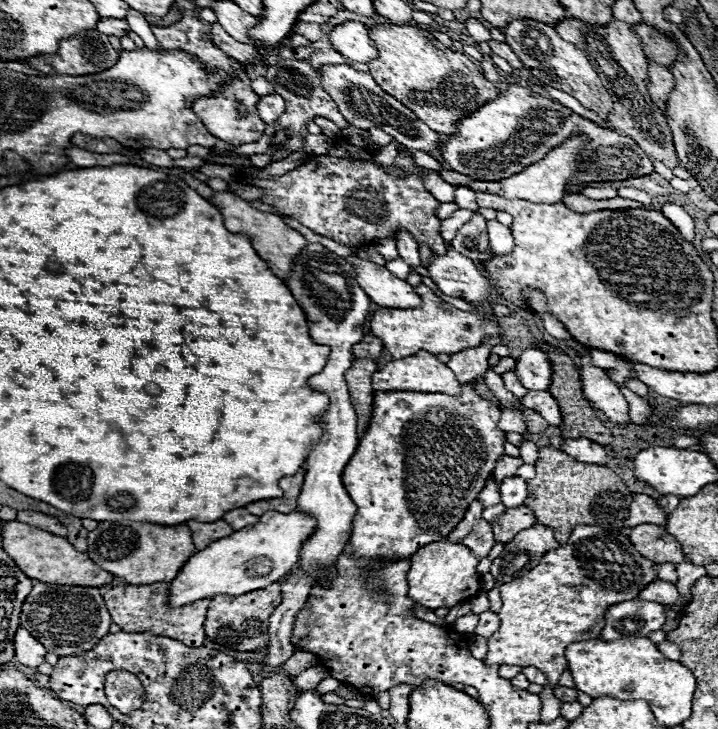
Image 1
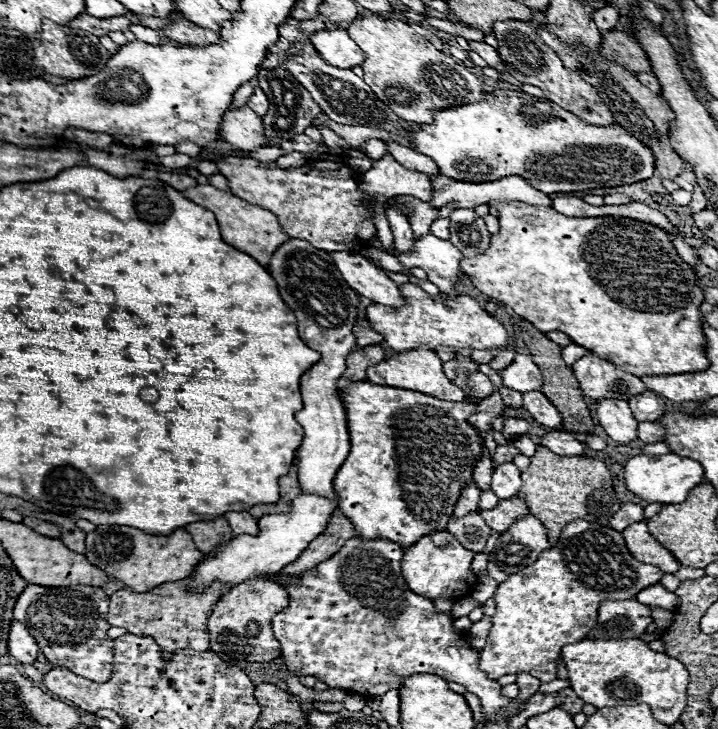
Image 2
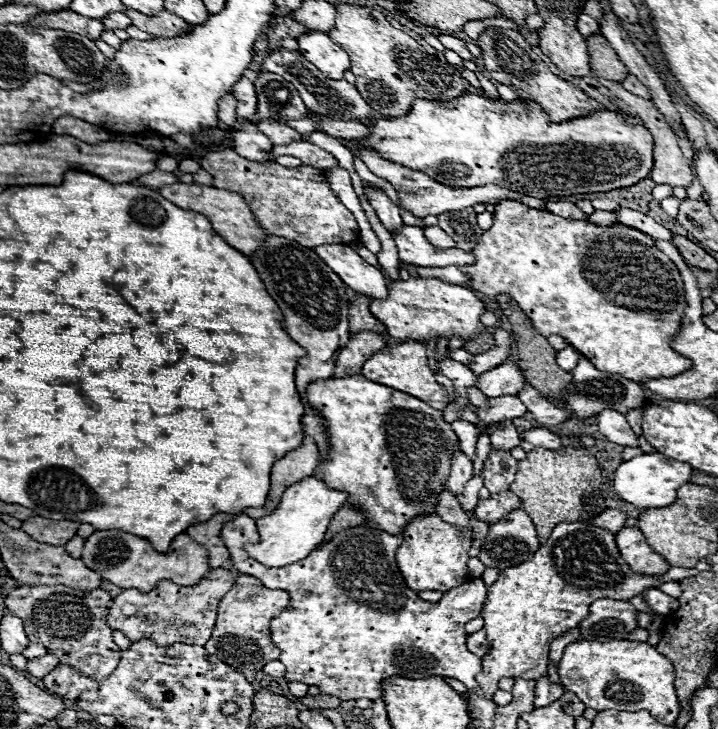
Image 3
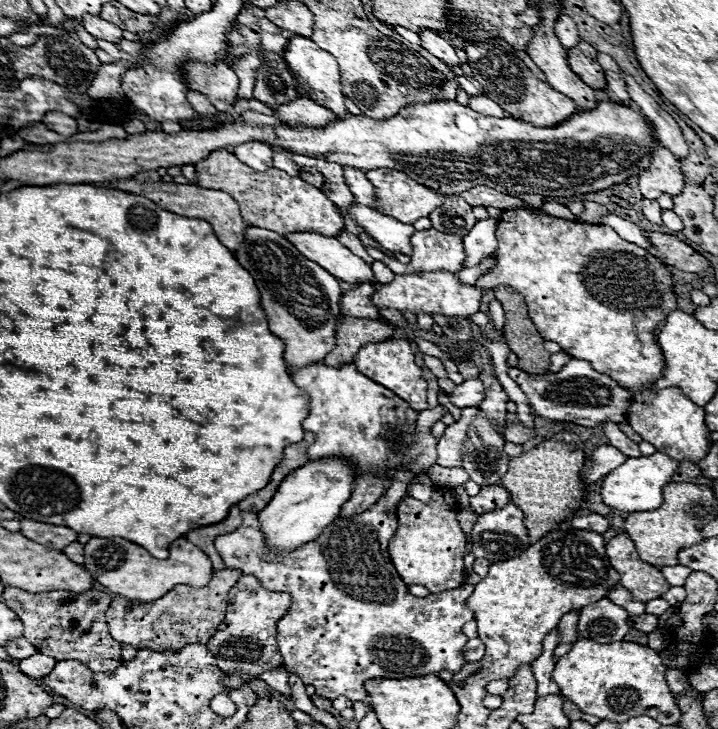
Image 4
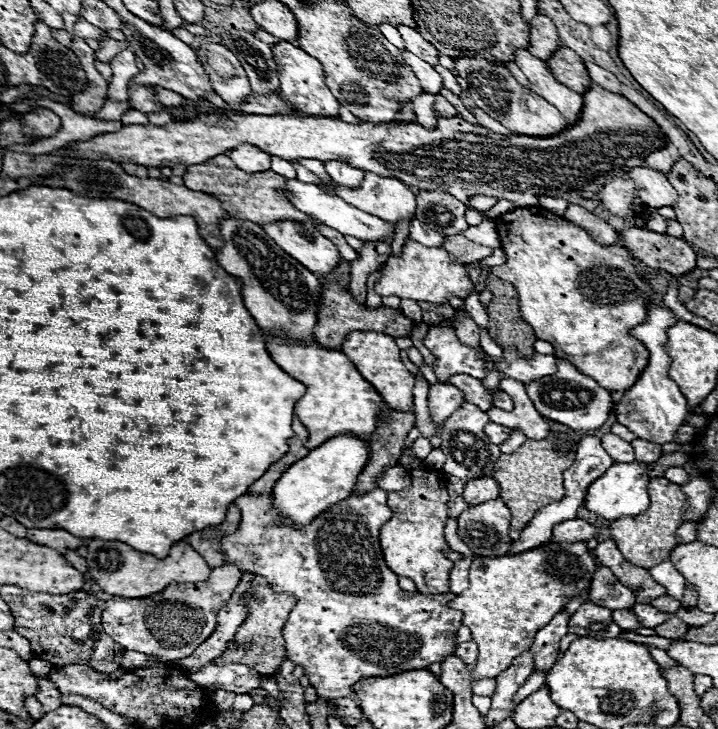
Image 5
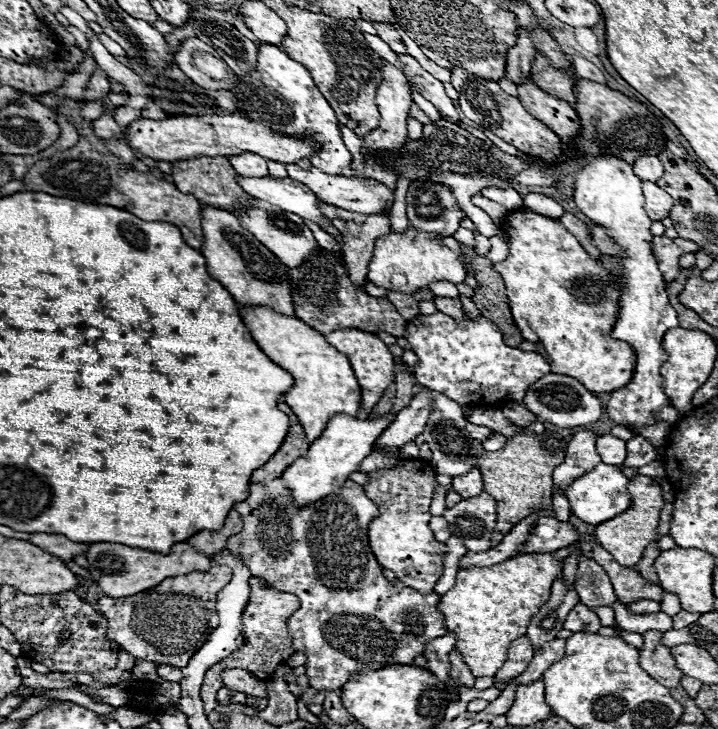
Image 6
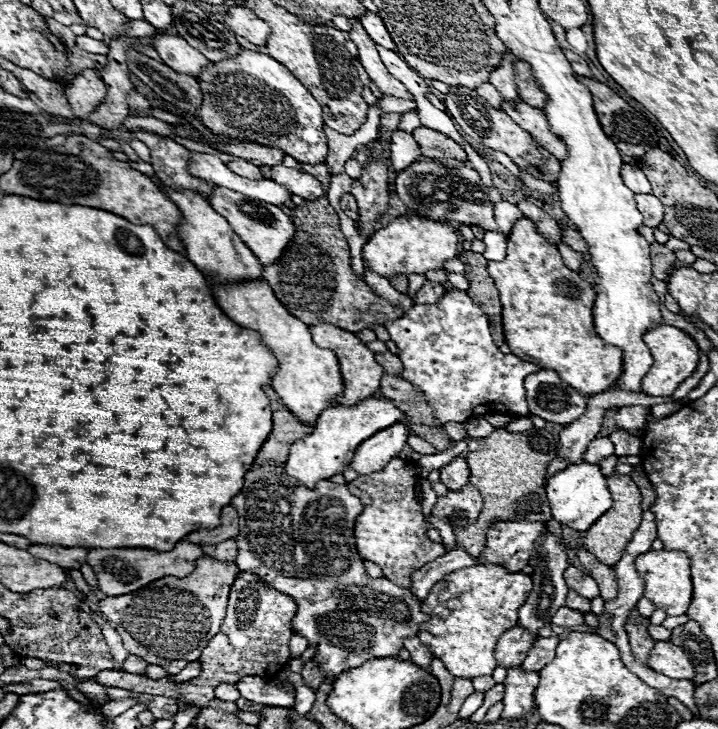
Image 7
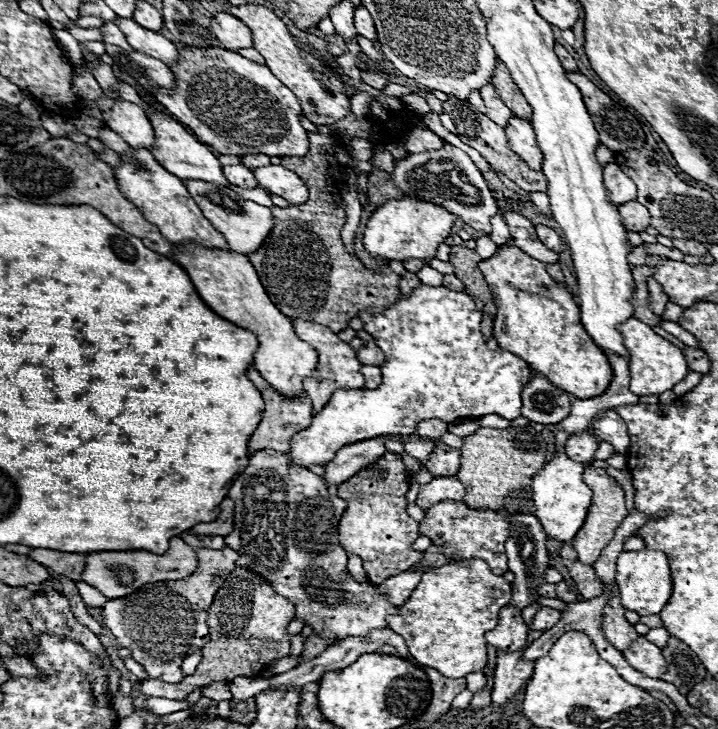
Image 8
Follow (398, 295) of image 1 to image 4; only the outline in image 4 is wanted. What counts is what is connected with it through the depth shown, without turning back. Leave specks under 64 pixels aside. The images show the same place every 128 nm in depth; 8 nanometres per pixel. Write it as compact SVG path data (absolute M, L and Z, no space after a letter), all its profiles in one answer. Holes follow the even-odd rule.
M296 232L286 234L288 240L310 260L326 268L332 276L336 276L342 282L348 284L378 284L374 278L374 272L370 264L366 264L362 258L354 256L346 246L342 246L336 238L326 238L314 232Z

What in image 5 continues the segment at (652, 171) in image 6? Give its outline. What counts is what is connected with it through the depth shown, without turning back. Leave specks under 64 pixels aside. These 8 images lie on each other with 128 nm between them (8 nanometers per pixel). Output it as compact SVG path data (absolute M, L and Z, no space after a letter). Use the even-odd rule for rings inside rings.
M668 142L666 148L660 148L660 150L652 152L652 154L646 158L646 166L660 168L660 172L666 172L666 174L668 174L678 158L680 158L678 148L676 148L672 142Z

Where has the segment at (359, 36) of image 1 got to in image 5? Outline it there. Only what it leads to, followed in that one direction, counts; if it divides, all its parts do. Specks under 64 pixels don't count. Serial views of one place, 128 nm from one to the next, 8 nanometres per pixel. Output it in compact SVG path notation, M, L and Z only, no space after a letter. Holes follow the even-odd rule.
M278 42L274 48L274 58L276 58L276 64L280 68L280 98L282 100L288 100L296 114L306 114L306 116L338 116L338 110L340 110L340 104L338 100L332 96L332 92L328 90L328 86L324 84L324 68L322 64L306 54L302 48L298 48L296 44L292 42Z

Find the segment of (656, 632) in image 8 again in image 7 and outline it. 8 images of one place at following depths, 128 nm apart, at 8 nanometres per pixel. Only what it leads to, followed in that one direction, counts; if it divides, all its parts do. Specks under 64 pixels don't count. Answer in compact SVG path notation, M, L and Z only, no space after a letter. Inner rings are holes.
M642 618L642 620L644 620L644 624L648 626L648 632L650 632L650 636L652 636L654 640L666 640L666 638L670 636L670 630L668 630L668 628L664 628L664 626L660 626L660 624L652 624L650 618Z

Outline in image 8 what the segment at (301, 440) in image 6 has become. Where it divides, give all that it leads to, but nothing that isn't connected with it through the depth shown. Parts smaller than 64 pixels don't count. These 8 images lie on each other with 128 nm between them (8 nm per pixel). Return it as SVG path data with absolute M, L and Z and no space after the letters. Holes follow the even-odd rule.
M254 368L248 370L248 376L250 376L250 380L256 384L256 388L262 392L264 404L266 404L262 422L260 422L260 426L256 428L256 432L250 436L248 448L250 448L252 454L258 452L258 450L264 450L264 448L272 448L272 450L276 450L276 452L280 452L280 454L286 454L288 448L290 448L292 436L298 434L300 430L306 430L306 428L312 424L312 416L314 416L314 414L312 414L312 404L310 404L308 398L288 400L288 398L280 396L280 394L258 374L258 370L254 370Z

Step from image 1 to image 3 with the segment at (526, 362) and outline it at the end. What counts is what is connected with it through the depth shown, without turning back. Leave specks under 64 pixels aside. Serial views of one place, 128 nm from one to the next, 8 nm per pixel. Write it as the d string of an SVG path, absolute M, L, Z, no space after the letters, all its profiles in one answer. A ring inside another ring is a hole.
M508 360L496 368L492 368L490 372L484 372L478 376L478 384L476 384L488 398L498 398L498 396L516 396L524 386L526 386L526 378L522 374L522 368Z

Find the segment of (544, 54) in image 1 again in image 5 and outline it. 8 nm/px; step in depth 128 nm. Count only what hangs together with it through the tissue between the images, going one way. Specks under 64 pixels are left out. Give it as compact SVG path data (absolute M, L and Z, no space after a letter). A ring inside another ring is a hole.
M458 58L456 60L458 76L466 82L466 92L474 100L478 108L484 108L490 116L498 118L510 132L528 134L528 136L552 136L562 132L568 122L562 112L546 102L542 96L532 92L530 88L522 86L506 62L488 62L484 58Z

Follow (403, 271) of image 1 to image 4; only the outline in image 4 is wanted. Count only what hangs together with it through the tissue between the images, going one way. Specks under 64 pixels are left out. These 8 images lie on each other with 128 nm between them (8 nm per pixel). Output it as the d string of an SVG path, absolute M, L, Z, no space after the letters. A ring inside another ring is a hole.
M352 204L352 218L366 230L368 236L378 240L386 250L390 252L400 252L410 256L412 254L412 244L410 236L416 232L412 224L398 222L392 216L384 216L368 206ZM486 218L476 222L476 230L468 232L464 238L464 248L466 248L466 258L464 258L464 268L472 268L480 264L480 260L486 254L492 254L496 250L496 220Z

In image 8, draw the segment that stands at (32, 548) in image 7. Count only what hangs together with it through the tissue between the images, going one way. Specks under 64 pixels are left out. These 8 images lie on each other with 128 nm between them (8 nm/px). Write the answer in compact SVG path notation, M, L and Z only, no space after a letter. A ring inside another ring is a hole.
M34 548L30 552L30 558L38 564L48 566L52 572L68 576L72 580L80 580L86 554L70 554L70 552L58 552L58 550L46 550L46 548Z

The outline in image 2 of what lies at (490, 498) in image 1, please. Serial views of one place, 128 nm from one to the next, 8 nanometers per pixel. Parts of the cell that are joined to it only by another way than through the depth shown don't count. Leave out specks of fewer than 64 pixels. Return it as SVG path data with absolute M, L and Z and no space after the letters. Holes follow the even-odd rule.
M482 456L482 458L476 462L474 482L476 482L476 486L478 486L482 492L488 492L488 490L490 490L492 470L494 470L494 464L492 464L492 460L490 460L488 456Z

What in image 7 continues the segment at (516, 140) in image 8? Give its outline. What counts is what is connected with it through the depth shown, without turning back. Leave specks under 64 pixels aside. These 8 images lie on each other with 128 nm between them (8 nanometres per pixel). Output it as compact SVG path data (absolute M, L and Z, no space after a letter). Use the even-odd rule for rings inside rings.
M516 98L514 102L504 102L504 110L526 130L532 132L532 136L536 136L536 142L544 148L548 148L548 152L552 152L556 158L564 160L568 158L568 148L564 144L564 140L560 140L558 134L552 132L548 116L544 114L542 108L532 108L530 104L526 104L524 100Z

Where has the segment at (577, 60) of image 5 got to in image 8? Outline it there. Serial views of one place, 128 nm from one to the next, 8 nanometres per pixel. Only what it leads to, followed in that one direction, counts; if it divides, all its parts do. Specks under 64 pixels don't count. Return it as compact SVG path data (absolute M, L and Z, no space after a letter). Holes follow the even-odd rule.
M502 62L496 66L496 72L492 74L492 84L496 86L498 96L504 100L504 104L510 106L514 116L524 116L524 118L532 116L532 106L526 102L524 94L520 92L516 82L512 80L510 70Z

